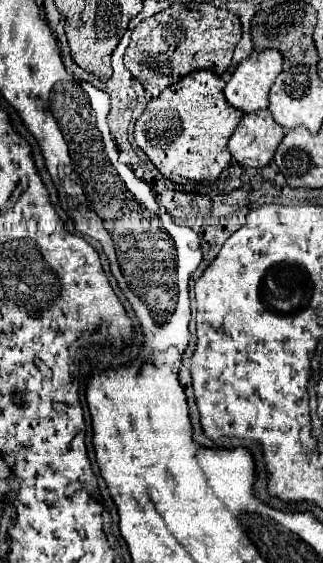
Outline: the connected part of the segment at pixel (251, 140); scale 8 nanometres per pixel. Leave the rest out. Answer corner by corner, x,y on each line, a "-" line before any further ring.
269,109
247,113
229,139
233,159
247,167
265,167
279,147
285,131
275,123

